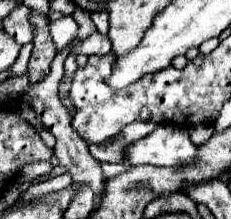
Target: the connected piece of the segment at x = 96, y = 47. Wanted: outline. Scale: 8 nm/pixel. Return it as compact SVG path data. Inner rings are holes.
M99 32L91 34L87 40L83 40L79 46L73 48L77 54L87 54L87 56L105 56L111 52L111 40Z

